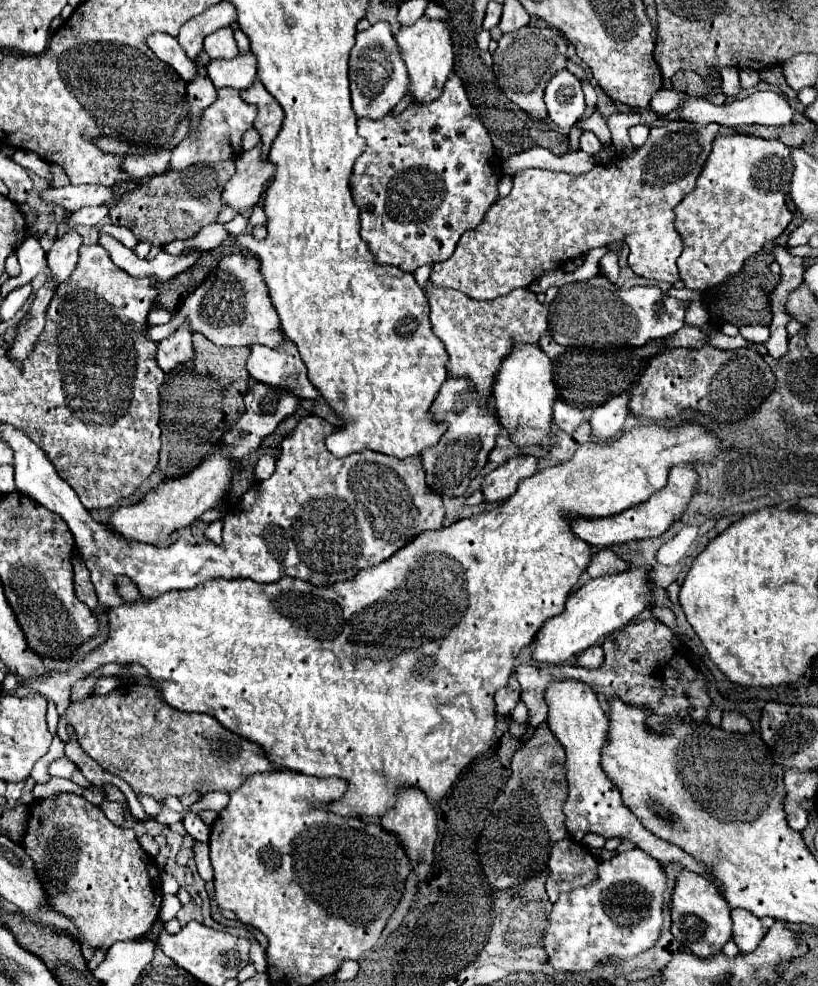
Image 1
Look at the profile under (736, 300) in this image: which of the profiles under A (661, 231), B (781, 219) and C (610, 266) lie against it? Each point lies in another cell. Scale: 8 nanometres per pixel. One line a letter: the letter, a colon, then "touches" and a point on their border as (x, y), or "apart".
A: apart
B: touches (732, 274)
C: apart

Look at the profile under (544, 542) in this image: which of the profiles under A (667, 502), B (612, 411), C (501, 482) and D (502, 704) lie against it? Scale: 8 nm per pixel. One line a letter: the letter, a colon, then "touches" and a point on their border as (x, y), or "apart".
A: touches (623, 510)
B: touches (611, 438)
C: touches (517, 486)
D: touches (495, 692)

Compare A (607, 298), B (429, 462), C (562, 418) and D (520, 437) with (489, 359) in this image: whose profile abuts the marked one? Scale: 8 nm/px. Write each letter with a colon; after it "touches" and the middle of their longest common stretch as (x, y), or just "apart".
A: touches (547, 319)
B: touches (472, 388)
C: apart
D: touches (500, 365)

